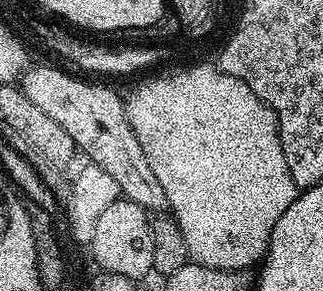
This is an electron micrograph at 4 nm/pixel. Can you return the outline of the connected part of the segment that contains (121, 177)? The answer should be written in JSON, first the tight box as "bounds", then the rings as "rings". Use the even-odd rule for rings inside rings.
{"bounds":[21,65,168,214],"rings":[[[33,65],[21,77],[21,88],[26,97],[33,99],[33,103],[37,103],[37,107],[41,107],[41,111],[45,111],[45,115],[49,115],[49,119],[57,122],[73,138],[76,150],[82,156],[84,153],[90,164],[113,175],[120,194],[126,200],[137,203],[142,209],[148,210],[152,214],[162,214],[168,208],[165,187],[161,187],[157,175],[153,175],[153,167],[149,167],[149,159],[143,153],[141,143],[127,119],[124,98],[122,96],[119,98],[107,85],[90,85],[89,82],[82,81],[82,76],[70,77],[69,74],[62,73],[61,70],[54,69],[51,65]]]}

